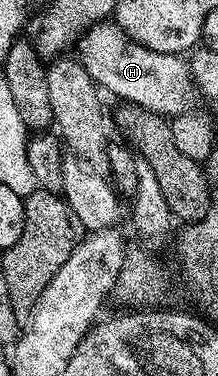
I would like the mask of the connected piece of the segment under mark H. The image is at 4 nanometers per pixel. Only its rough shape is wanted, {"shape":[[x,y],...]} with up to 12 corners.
{"shape":[[100,21],[75,55],[98,88],[176,117],[199,99],[181,55]]}

